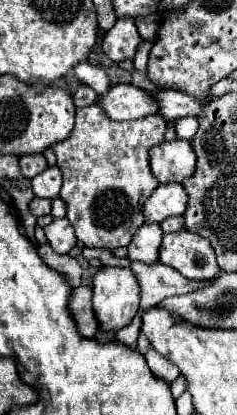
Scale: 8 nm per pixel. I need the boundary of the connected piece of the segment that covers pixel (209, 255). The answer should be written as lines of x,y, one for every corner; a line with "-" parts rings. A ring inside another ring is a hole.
189,230
163,234
159,260
179,270
189,280
211,280
221,272
209,240

